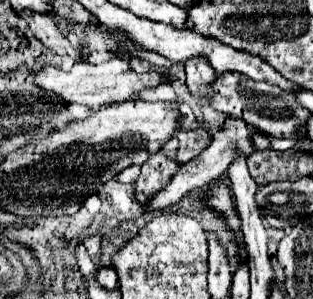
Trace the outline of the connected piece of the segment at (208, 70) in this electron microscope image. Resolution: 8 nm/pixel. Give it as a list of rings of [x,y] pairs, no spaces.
[[[192,56],[186,60],[186,85],[193,96],[200,96],[200,107],[207,106],[212,95],[210,82],[214,78],[214,68],[204,56]]]

